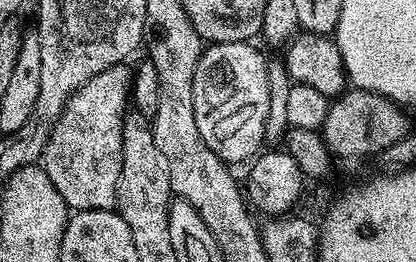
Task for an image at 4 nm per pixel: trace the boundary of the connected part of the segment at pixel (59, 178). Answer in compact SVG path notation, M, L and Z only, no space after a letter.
M119 65L104 69L102 73L96 73L96 77L84 81L84 85L80 85L64 105L62 115L56 121L50 139L46 142L40 166L48 173L48 181L56 185L56 193L64 197L66 206L71 212L109 211L115 206L122 168L122 126L126 120L131 99L131 68Z

